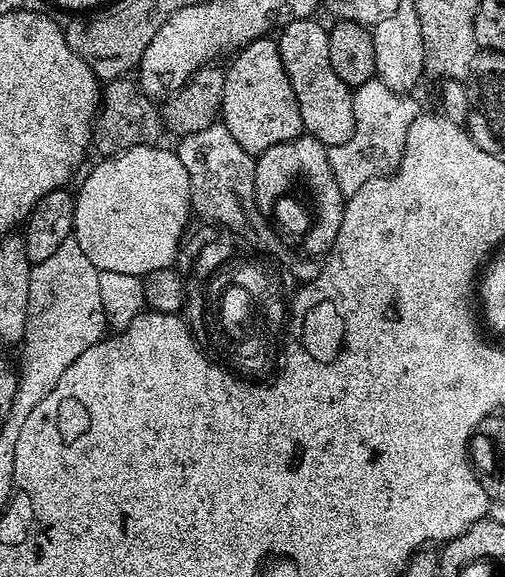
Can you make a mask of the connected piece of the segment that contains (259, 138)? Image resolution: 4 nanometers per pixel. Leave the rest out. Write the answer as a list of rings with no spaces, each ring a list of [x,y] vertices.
[[[263,38],[244,44],[233,53],[230,62],[230,68],[225,69],[224,102],[220,117],[228,134],[232,134],[232,138],[236,138],[236,142],[240,142],[240,146],[251,154],[303,135],[296,90],[292,90],[292,82],[288,82],[277,39]]]

